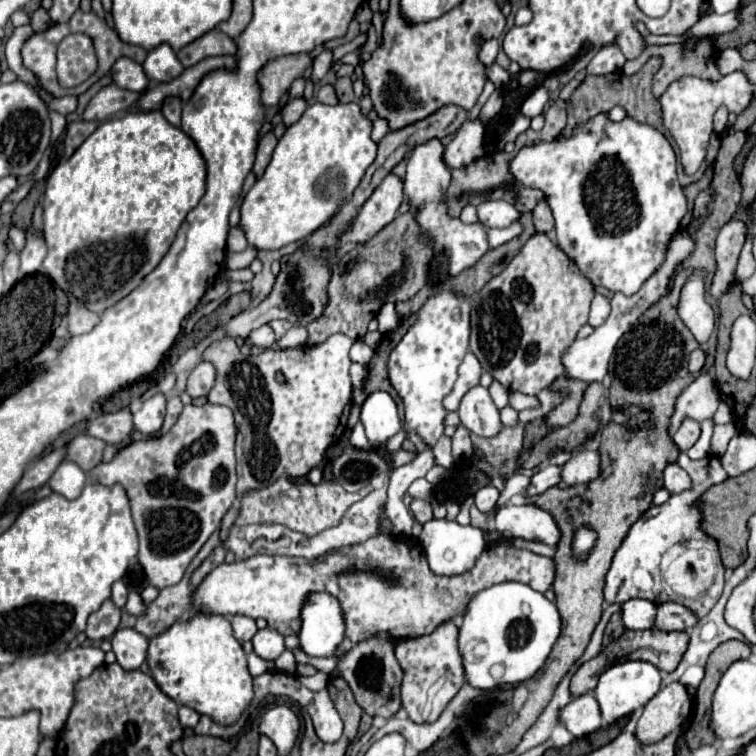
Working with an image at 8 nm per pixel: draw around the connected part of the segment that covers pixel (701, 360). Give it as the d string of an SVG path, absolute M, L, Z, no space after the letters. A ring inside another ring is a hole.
M697 348L697 350L693 350L691 356L689 356L687 370L689 370L689 374L699 374L703 368L705 368L705 352L703 352L701 348Z

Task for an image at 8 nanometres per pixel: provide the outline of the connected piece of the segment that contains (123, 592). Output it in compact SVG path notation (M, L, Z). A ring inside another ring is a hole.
M119 580L119 582L115 582L113 584L113 592L111 592L111 600L115 602L115 606L117 608L123 608L127 602L127 596L129 593L128 584L123 581Z

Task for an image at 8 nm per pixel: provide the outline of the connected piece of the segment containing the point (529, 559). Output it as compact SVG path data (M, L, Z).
M379 534L379 536L373 536L371 540L365 540L363 544L353 544L351 548L339 548L327 554L323 560L315 560L315 562L293 564L293 558L289 556L257 554L257 556L251 556L249 560L237 560L235 564L221 564L213 568L211 574L195 590L193 604L199 606L203 612L211 612L211 614L223 614L223 616L243 614L253 620L265 618L269 628L275 628L275 632L283 636L291 636L293 632L297 636L299 612L303 610L303 600L307 600L307 592L331 592L339 600L339 604L343 604L343 618L347 628L345 638L357 644L367 640L367 636L373 636L373 634L389 634L393 638L413 638L413 636L431 634L439 624L451 620L455 614L463 614L469 598L475 592L505 580L523 582L539 592L545 592L553 586L555 562L553 558L539 556L531 550L515 548L511 542L495 542L481 552L481 556L477 558L471 570L455 576L435 576L435 572L431 572L427 564L423 546L415 538Z

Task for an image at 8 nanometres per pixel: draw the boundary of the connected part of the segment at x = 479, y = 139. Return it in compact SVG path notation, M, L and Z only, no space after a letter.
M467 120L453 142L447 144L445 162L449 168L465 168L485 154L485 130L479 120Z

